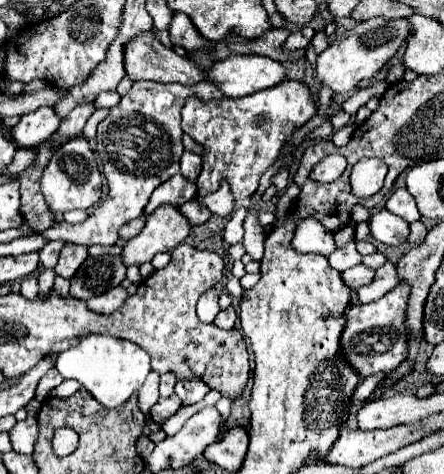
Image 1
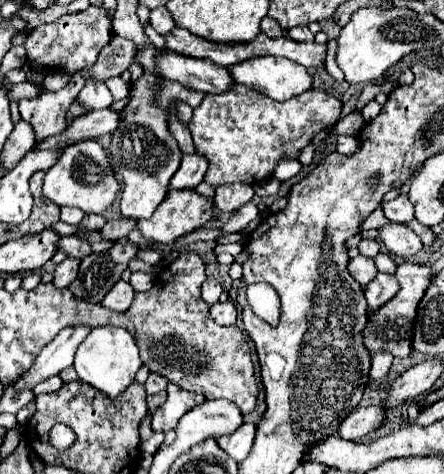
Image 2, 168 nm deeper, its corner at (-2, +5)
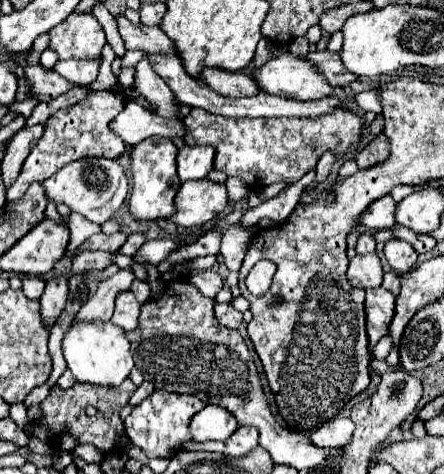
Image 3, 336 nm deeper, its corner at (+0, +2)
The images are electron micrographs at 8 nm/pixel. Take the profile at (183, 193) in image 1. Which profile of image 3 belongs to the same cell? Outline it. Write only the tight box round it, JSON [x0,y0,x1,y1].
[178,147,212,181]

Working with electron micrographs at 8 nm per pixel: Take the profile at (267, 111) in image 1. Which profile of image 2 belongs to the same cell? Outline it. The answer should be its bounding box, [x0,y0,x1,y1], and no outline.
[188,84,342,186]

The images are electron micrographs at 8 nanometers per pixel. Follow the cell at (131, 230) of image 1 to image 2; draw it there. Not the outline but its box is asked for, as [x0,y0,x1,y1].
[100,218,136,240]

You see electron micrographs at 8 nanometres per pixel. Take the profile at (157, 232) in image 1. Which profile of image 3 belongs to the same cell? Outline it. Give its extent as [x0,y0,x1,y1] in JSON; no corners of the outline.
[166,181,226,227]

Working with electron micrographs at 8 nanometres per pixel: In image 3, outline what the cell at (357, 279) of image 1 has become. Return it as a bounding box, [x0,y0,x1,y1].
[346,253,382,289]

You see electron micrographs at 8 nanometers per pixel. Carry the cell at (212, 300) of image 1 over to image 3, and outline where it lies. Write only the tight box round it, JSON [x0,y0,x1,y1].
[192,269,222,299]

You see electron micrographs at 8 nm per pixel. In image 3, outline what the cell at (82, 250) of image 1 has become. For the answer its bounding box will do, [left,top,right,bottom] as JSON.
[40,275,68,325]

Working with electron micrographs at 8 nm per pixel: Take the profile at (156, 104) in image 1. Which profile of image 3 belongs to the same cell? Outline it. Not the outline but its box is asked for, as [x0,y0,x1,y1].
[128,137,180,219]

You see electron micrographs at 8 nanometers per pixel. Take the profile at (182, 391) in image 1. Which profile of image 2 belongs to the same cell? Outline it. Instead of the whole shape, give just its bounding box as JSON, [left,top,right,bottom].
[150,384,206,432]

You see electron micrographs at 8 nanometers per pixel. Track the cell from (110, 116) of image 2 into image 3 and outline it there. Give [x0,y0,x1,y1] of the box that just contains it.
[110,101,184,147]

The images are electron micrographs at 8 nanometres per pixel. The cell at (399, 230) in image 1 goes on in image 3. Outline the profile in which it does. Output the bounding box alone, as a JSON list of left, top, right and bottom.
[384,239,418,273]

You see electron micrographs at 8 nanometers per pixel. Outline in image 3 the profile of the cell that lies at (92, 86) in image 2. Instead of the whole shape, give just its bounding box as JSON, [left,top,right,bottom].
[54,59,100,85]

